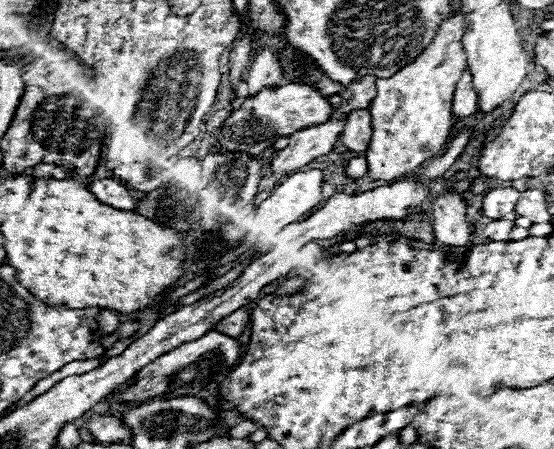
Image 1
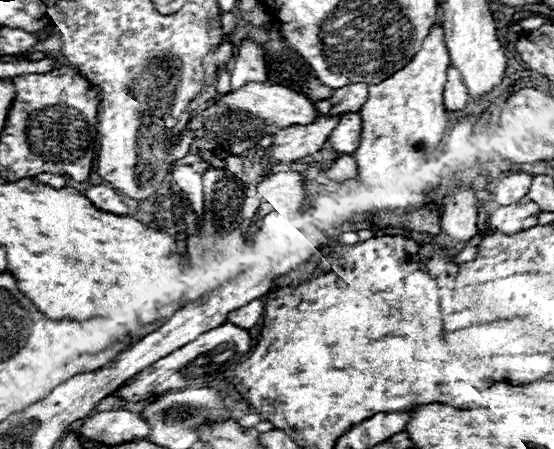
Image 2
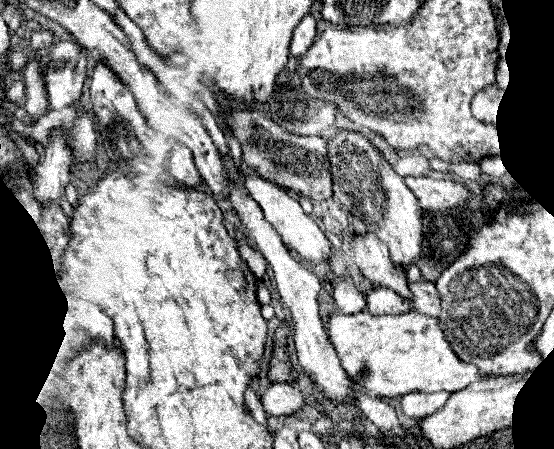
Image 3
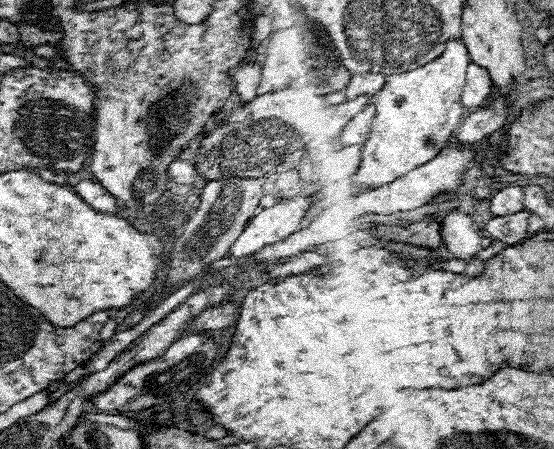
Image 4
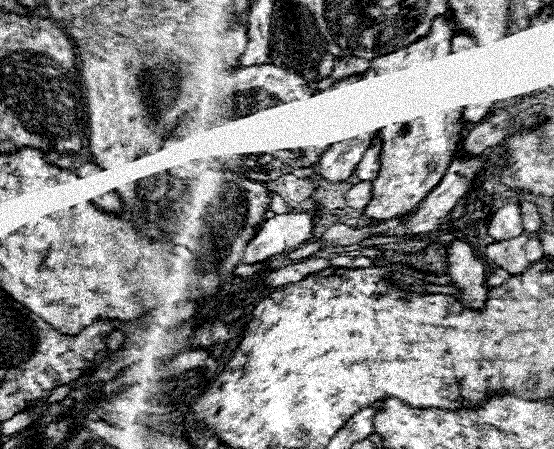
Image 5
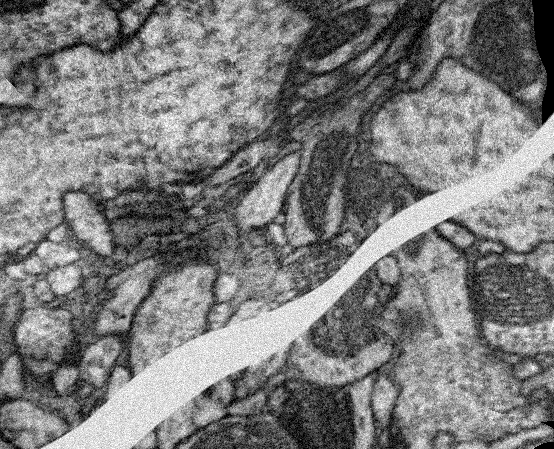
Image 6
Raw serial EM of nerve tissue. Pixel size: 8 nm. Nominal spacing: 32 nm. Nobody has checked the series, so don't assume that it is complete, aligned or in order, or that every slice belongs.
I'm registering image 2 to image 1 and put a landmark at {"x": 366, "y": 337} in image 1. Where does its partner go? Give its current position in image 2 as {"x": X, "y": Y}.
{"x": 369, "y": 339}

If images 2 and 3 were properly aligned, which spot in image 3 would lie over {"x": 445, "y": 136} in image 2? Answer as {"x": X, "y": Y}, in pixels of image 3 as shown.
{"x": 373, "y": 395}

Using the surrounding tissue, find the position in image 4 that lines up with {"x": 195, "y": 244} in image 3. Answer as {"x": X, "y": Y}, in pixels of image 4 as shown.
{"x": 293, "y": 316}

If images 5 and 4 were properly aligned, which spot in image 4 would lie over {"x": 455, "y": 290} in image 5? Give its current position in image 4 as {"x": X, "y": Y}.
{"x": 451, "y": 265}

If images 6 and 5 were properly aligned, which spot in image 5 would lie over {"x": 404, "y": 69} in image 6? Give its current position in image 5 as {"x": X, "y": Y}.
{"x": 114, "y": 339}

